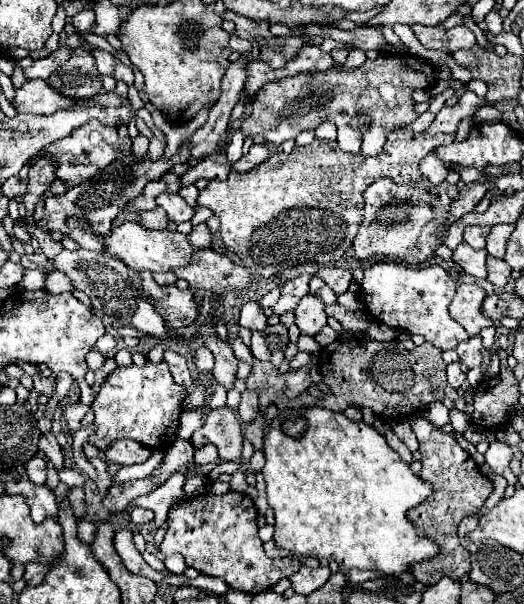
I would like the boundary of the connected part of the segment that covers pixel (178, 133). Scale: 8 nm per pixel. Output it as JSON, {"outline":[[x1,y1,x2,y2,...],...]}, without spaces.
{"outline":[[207,106,207,108,205,108,203,112,199,112,199,114,197,114,197,116,195,116,191,122,187,122,187,124,183,124,183,126,171,126,171,124,165,120,165,116,163,116,159,110,151,112,153,122,155,122,155,128,159,128,159,130,161,130,161,132,167,136,165,158,173,158,175,150,179,150,177,146,181,146,181,144,183,144,183,140,187,140,189,136,193,136,193,132,205,124,207,114,209,114,209,108,211,108,211,106]]}

